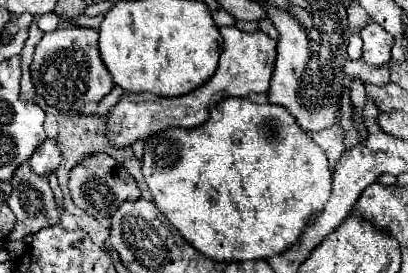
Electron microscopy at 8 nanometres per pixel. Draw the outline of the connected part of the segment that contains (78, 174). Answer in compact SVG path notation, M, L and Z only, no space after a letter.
M93 154L91 158L85 158L85 162L79 162L71 170L69 178L69 190L73 196L73 202L85 210L91 216L113 216L115 210L125 202L125 200L137 200L139 188L133 176L125 170L123 164L113 160L107 154Z

